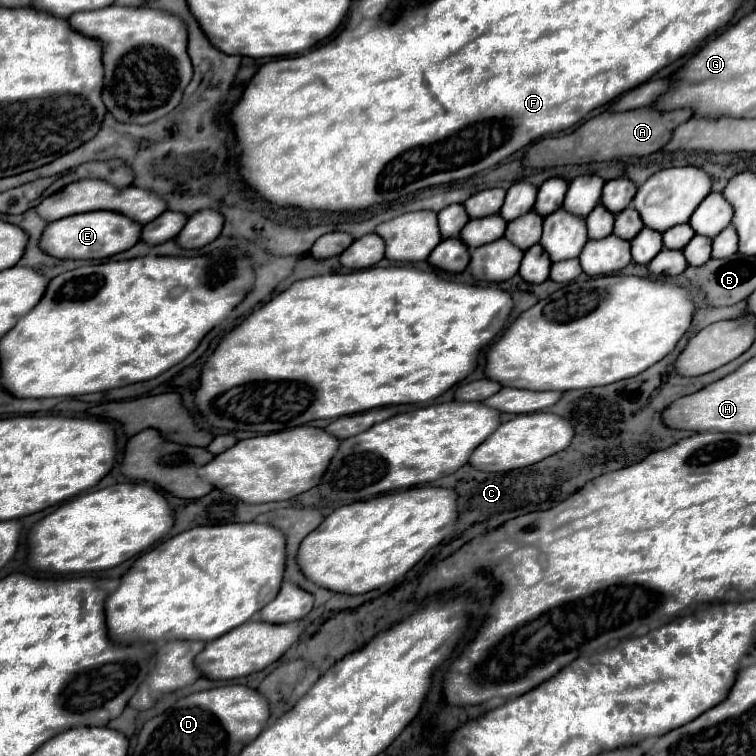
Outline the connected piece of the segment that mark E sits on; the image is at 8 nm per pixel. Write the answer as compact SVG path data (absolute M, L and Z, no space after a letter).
M93 211L49 223L39 239L39 249L55 259L105 259L131 249L137 243L139 233L141 225L133 223L121 213Z

